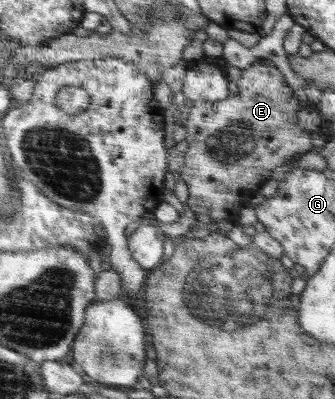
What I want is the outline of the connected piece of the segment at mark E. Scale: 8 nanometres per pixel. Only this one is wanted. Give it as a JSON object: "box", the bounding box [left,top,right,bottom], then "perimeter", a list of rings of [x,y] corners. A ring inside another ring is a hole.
{"box":[176,59,313,223],"perimeter":[[[259,59],[243,67],[236,85],[236,94],[227,101],[191,103],[190,115],[183,121],[187,130],[184,140],[188,143],[185,165],[176,174],[188,186],[190,210],[215,221],[226,219],[235,223],[239,209],[258,193],[257,185],[265,173],[269,175],[271,169],[313,147],[313,134],[306,132],[297,120],[300,101],[273,61]]]}

